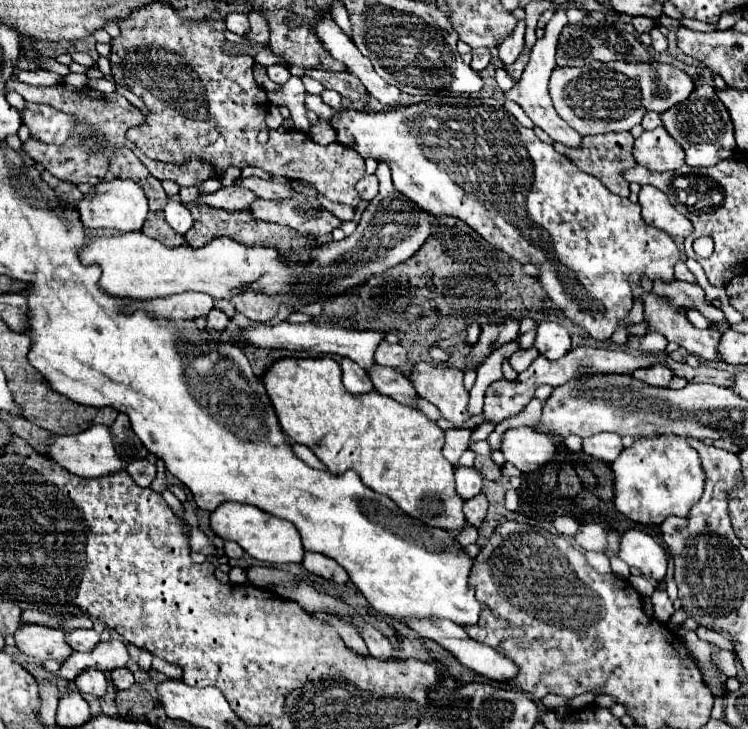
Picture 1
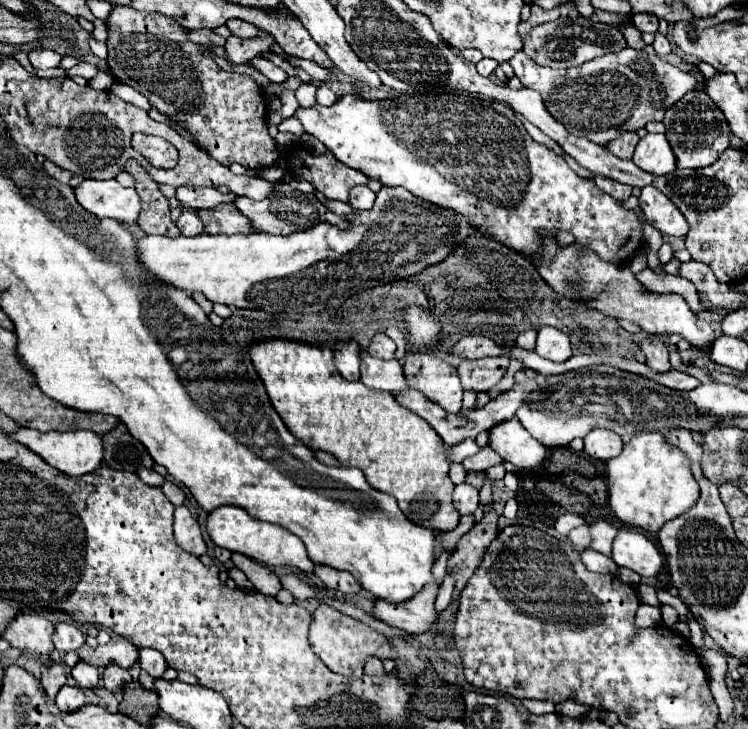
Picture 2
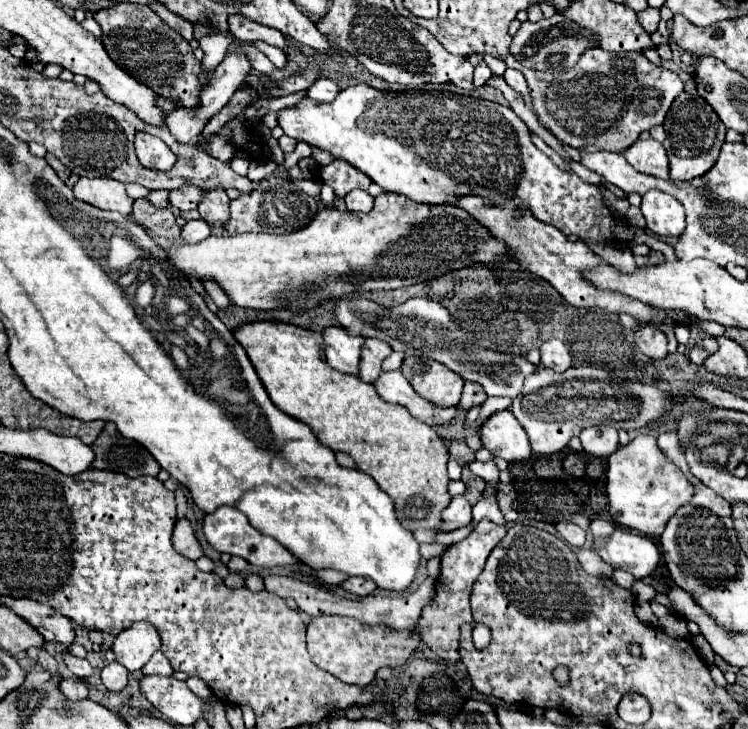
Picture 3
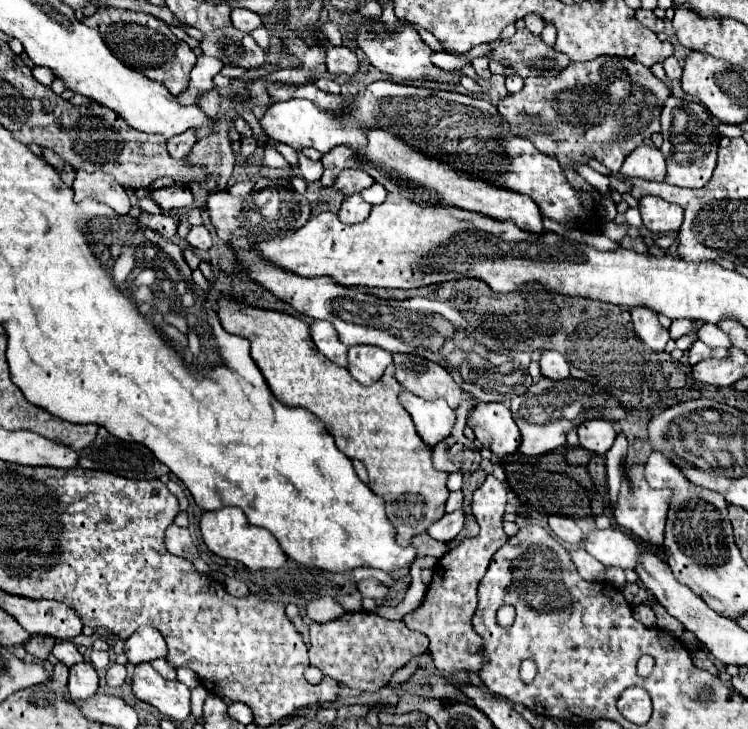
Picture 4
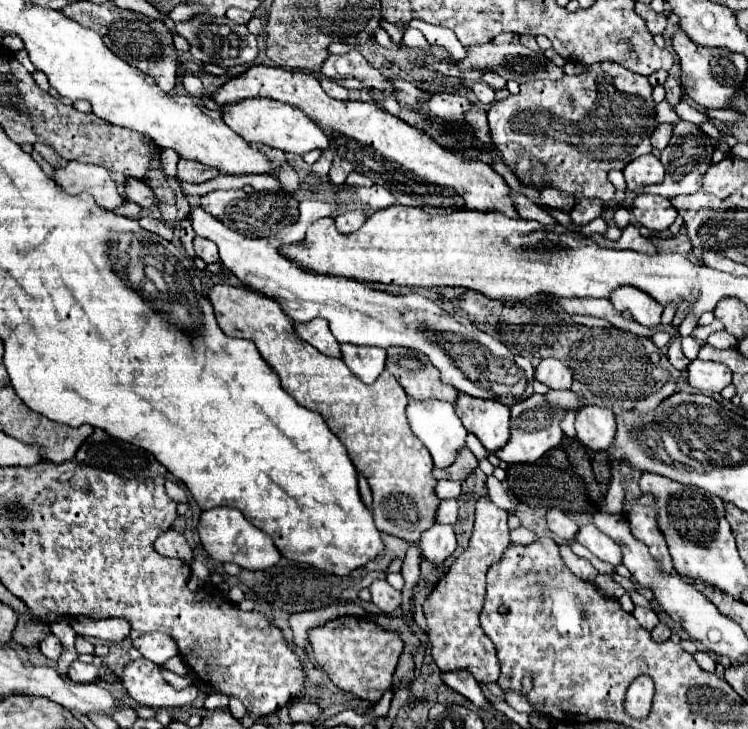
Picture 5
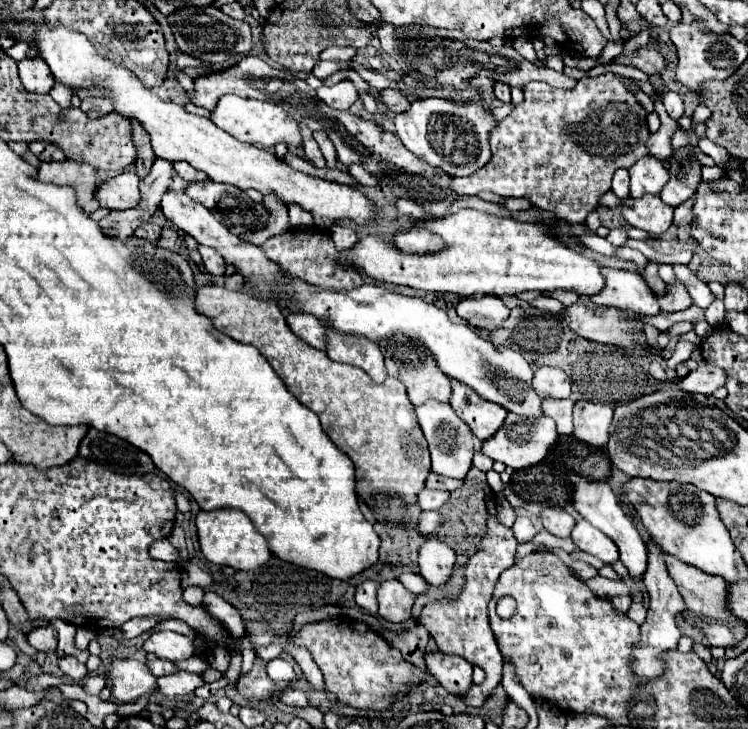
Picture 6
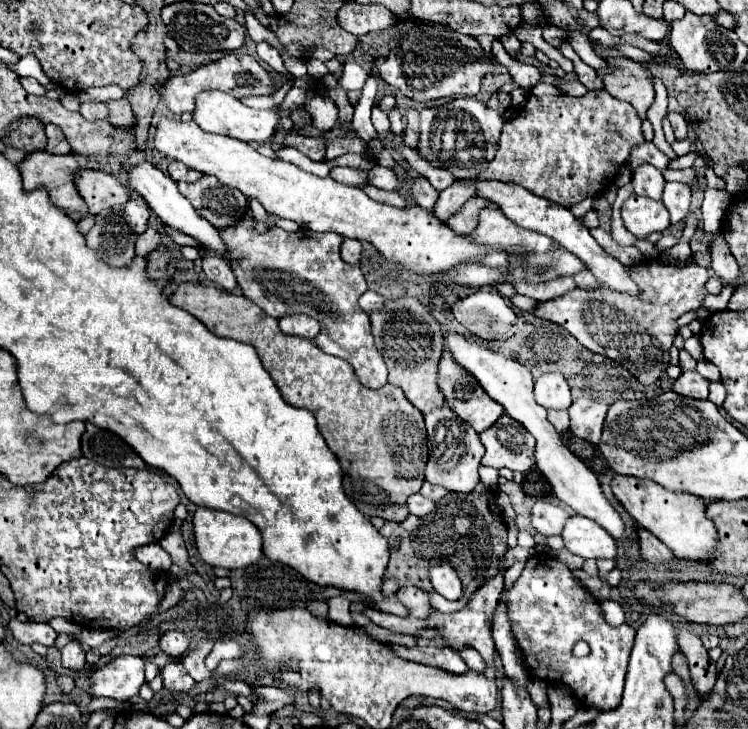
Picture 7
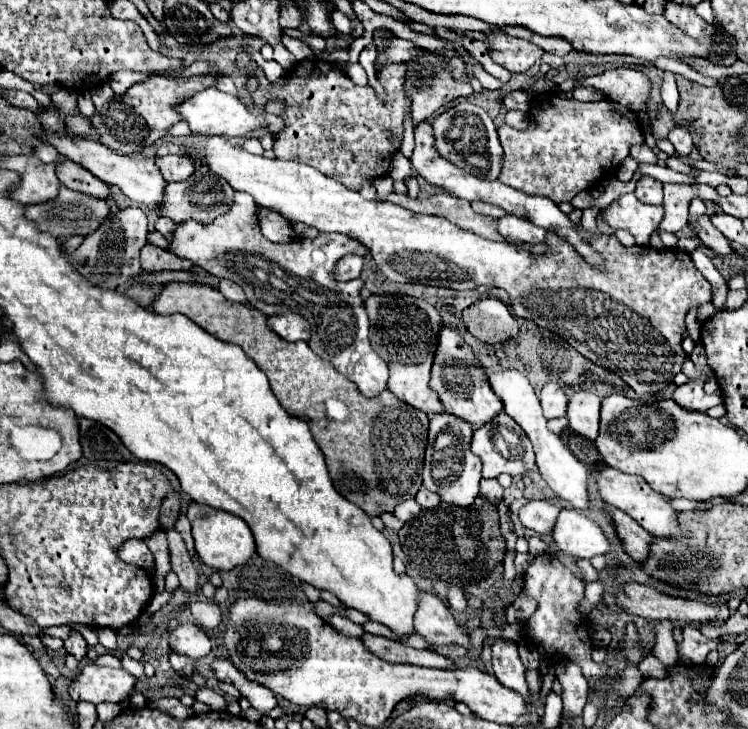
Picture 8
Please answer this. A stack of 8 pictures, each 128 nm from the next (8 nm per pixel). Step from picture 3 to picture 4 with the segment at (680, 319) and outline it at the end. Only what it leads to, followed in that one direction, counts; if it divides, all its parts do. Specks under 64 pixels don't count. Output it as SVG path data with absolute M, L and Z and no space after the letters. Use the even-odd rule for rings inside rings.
M384 130L368 132L368 148L364 154L352 152L348 148L340 146L340 148L334 148L328 154L324 154L320 162L324 164L324 174L320 178L322 186L332 186L334 178L344 168L360 168L360 170L368 172L388 192L398 192L402 196L410 196L410 200L414 200L418 204L440 204L442 202L448 206L458 206L462 210L472 210L472 212L496 218L500 222L512 220L520 230L526 230L526 232L534 232L534 234L546 232L540 210L538 210L536 202L532 202L532 198L494 188L482 180L470 178L468 174L442 166L440 162L426 158L422 152L410 148L400 138L396 138L394 134L384 132Z

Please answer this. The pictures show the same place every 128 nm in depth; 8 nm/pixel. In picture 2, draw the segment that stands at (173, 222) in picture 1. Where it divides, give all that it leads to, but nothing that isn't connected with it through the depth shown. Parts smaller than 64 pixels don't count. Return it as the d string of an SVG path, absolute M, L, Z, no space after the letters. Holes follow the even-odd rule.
M184 210L184 212L180 214L180 218L176 220L176 226L180 228L180 232L182 232L184 236L198 236L198 234L202 234L202 230L204 230L204 226L202 226L202 222L200 222L200 218L196 216L194 210Z

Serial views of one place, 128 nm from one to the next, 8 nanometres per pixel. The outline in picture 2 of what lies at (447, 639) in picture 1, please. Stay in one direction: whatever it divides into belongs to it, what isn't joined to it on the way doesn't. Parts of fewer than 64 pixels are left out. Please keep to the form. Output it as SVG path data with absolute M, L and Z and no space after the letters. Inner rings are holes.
M436 584L424 586L414 598L402 604L390 604L384 600L376 600L374 616L394 628L406 630L410 634L424 634L438 630L438 612L434 610L436 600Z

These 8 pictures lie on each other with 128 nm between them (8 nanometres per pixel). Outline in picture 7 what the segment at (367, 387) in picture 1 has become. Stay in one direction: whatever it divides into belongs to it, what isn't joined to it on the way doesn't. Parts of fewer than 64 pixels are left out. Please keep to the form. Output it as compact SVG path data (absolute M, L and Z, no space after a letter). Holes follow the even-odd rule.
M291 314L280 318L280 330L284 334L292 334L292 336L314 340L316 334L320 334L320 324L308 315Z

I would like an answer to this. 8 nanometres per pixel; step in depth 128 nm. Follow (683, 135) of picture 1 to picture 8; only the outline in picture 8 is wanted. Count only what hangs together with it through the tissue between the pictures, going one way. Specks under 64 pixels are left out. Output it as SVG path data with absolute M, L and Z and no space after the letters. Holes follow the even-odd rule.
M664 184L664 220L660 230L678 232L688 222L688 206L696 198L694 188L688 184Z

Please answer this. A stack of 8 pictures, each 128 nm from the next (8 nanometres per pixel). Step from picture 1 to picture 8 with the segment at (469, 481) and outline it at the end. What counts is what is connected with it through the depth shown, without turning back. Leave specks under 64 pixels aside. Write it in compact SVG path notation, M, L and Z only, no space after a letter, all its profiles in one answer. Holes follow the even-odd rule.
M448 584L448 604L450 604L454 610L458 610L458 612L466 610L466 594L464 594L464 590L462 590L460 586Z

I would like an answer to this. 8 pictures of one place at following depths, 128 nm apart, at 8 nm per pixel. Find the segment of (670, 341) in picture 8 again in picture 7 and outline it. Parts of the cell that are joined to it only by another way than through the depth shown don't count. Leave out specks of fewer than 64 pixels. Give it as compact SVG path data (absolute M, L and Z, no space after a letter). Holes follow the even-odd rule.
M162 116L156 126L154 144L164 158L178 160L202 174L212 174L220 184L238 188L246 198L258 198L266 212L294 220L298 222L298 226L308 226L314 232L332 230L348 238L368 240L376 246L376 250L382 252L384 258L388 258L388 262L404 266L410 272L444 272L464 260L476 260L486 266L498 268L506 268L508 264L504 252L480 248L468 242L460 234L452 232L444 222L440 222L430 210L424 210L420 206L396 208L390 204L380 204L368 198L360 188L344 186L330 176L320 178L308 174L298 166L278 158L266 158L258 154L252 144L206 132L196 126L194 120L184 122L176 116ZM646 260L638 266L632 266L630 276L642 290L640 296L618 294L606 286L600 290L576 288L560 298L540 302L534 314L560 324L584 348L624 364L642 384L652 384L666 374L670 364L668 350L672 348L676 334L676 318L702 306L708 272L696 262L678 270L668 264Z

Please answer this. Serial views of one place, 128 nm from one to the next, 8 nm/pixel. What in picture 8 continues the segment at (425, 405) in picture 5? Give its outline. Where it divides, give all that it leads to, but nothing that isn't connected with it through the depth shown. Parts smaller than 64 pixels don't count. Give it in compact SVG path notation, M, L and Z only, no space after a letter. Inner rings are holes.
M442 412L442 414L434 414L430 418L430 432L428 432L428 446L426 446L426 460L424 460L424 486L432 492L438 492L440 498L448 504L454 504L454 506L470 506L474 502L474 498L478 496L478 482L480 482L480 458L476 458L476 454L472 454L470 450L470 444L472 444L472 434L474 434L474 428L464 422L462 418L454 416L454 414L448 414L448 412Z

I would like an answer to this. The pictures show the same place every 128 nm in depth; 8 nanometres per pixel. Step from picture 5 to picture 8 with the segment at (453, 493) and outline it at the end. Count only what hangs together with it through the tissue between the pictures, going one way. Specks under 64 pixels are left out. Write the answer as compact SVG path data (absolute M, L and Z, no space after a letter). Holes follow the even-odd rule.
M414 498L404 500L402 504L398 504L398 506L394 508L394 514L396 514L400 520L404 520L404 522L416 518L416 514L420 514L420 512L422 512L422 508L420 508L418 502L414 502Z

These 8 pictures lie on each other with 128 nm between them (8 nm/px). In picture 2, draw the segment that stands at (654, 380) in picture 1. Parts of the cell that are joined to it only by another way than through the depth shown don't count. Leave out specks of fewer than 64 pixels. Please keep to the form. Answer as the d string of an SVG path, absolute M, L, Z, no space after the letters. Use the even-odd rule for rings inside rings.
M648 338L640 342L640 348L646 354L646 366L656 370L656 372L668 372L670 362L668 362L668 346L660 338Z

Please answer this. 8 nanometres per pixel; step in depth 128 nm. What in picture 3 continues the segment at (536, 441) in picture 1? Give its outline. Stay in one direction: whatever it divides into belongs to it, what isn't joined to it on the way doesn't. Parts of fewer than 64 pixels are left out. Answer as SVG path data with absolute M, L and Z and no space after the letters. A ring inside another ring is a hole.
M510 410L492 414L492 418L482 424L480 438L482 444L492 452L492 456L504 458L508 462L530 460L534 456L526 430Z

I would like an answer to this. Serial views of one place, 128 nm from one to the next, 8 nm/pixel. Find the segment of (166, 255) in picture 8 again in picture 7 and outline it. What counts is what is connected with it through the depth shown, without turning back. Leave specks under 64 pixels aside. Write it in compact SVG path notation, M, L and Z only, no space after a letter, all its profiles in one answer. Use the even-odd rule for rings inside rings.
M148 228L144 234L140 234L140 238L136 240L136 254L138 256L148 256L156 246L160 244L160 232L156 232L154 228Z

